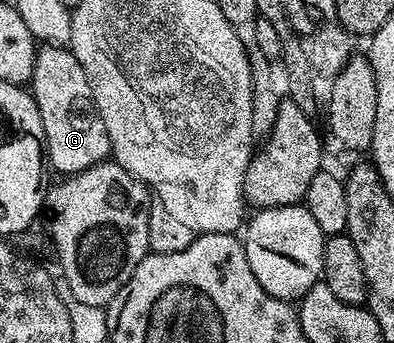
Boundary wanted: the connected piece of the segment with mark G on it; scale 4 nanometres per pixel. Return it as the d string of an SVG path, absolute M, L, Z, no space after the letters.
M42 46L34 56L28 89L34 95L36 108L40 108L40 120L44 120L46 156L53 169L55 166L62 176L79 174L111 157L110 141L104 128L104 120L100 120L100 112L90 94L90 85L84 76L84 68L80 68L80 60L76 60L71 50L64 46Z

